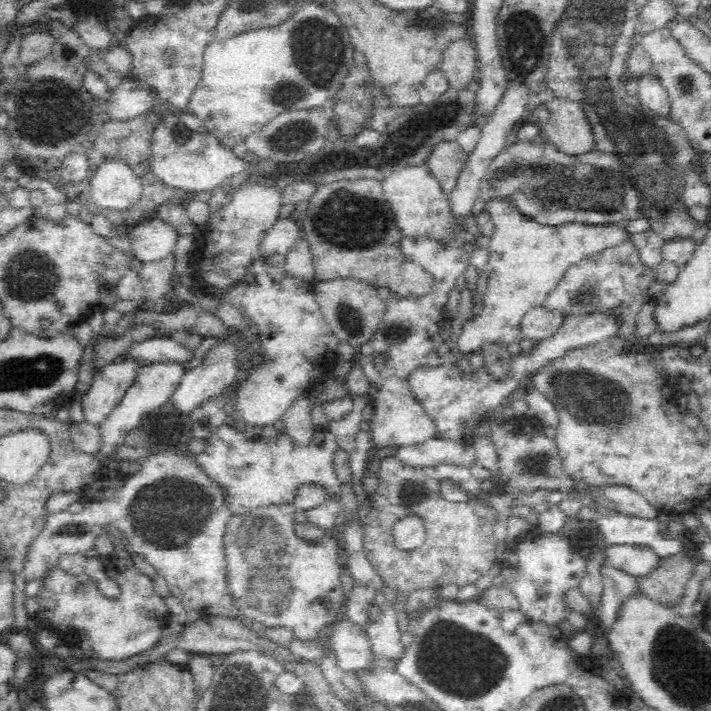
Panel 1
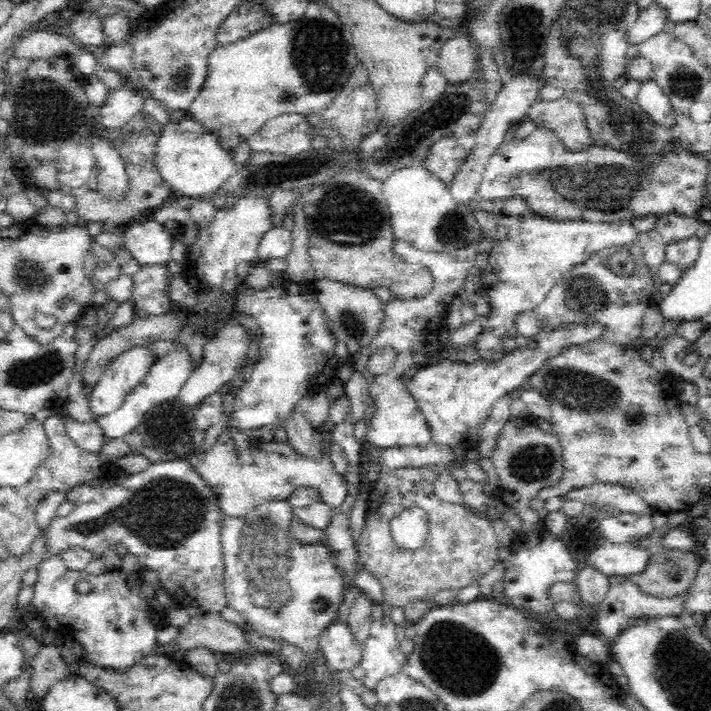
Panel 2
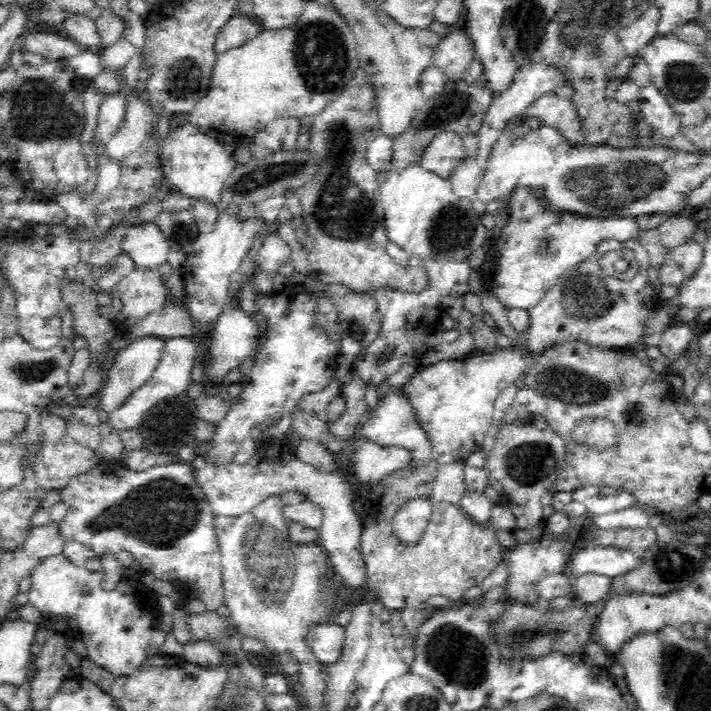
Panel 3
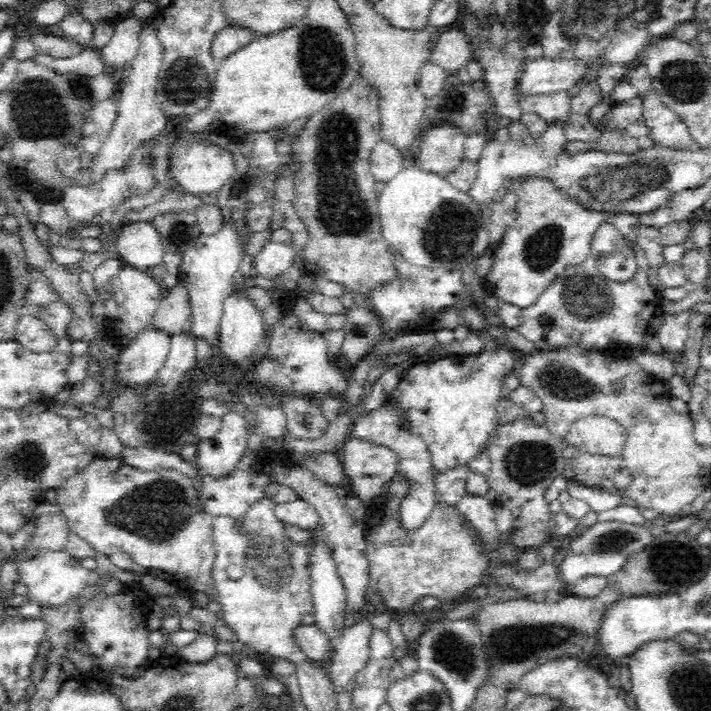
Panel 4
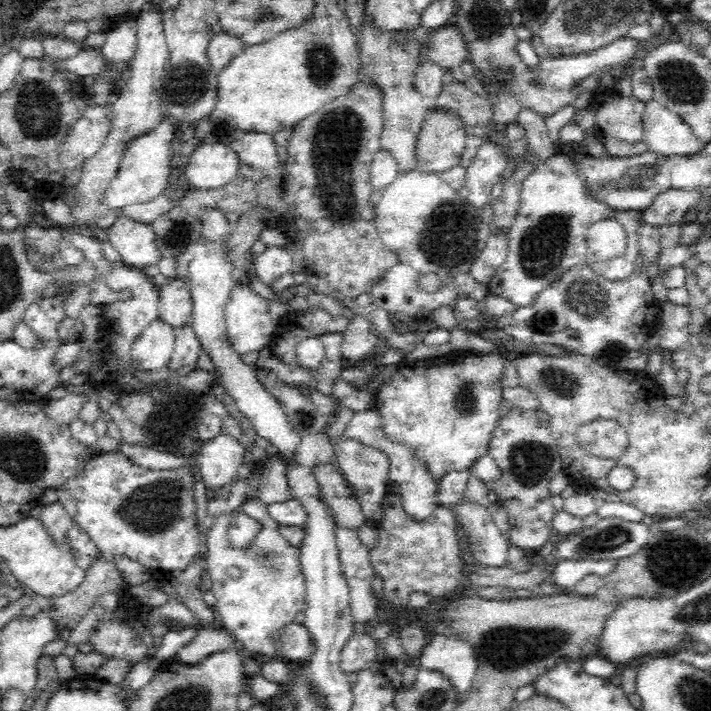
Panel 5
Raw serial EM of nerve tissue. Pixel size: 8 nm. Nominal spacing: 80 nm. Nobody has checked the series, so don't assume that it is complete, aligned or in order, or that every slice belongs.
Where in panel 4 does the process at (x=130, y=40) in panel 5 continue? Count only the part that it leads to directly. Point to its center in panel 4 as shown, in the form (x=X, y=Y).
(x=123, y=48)

